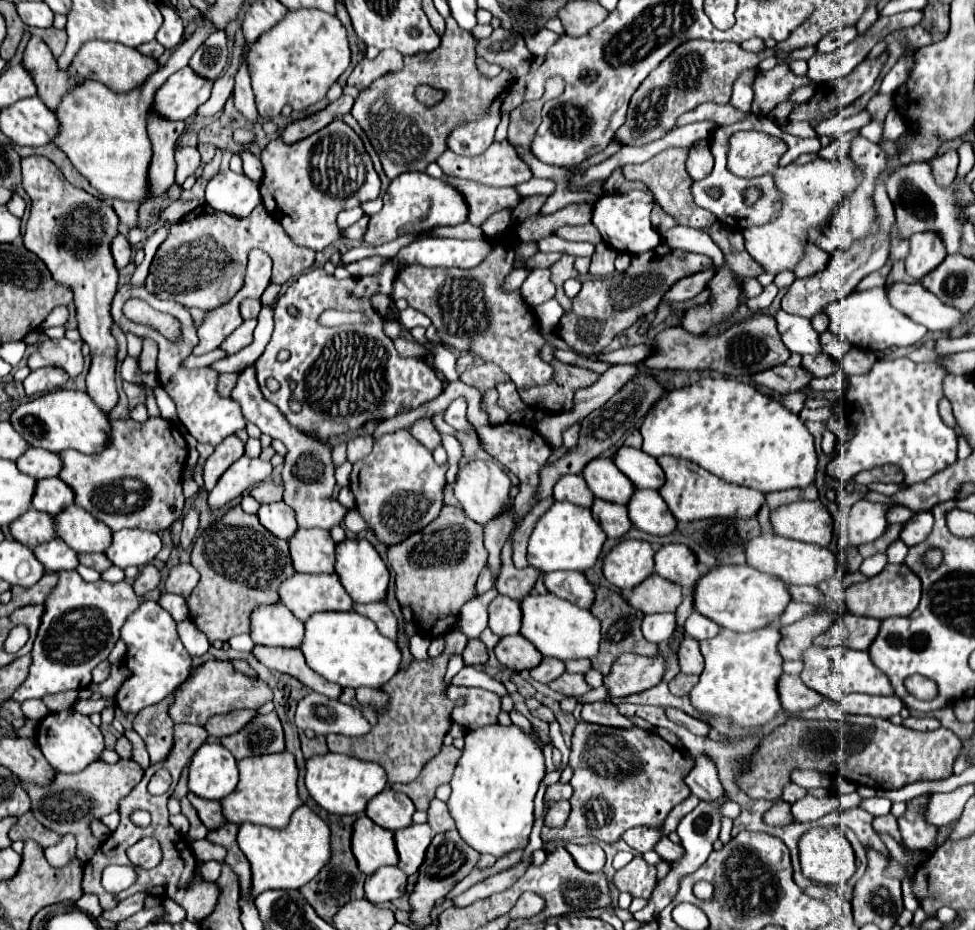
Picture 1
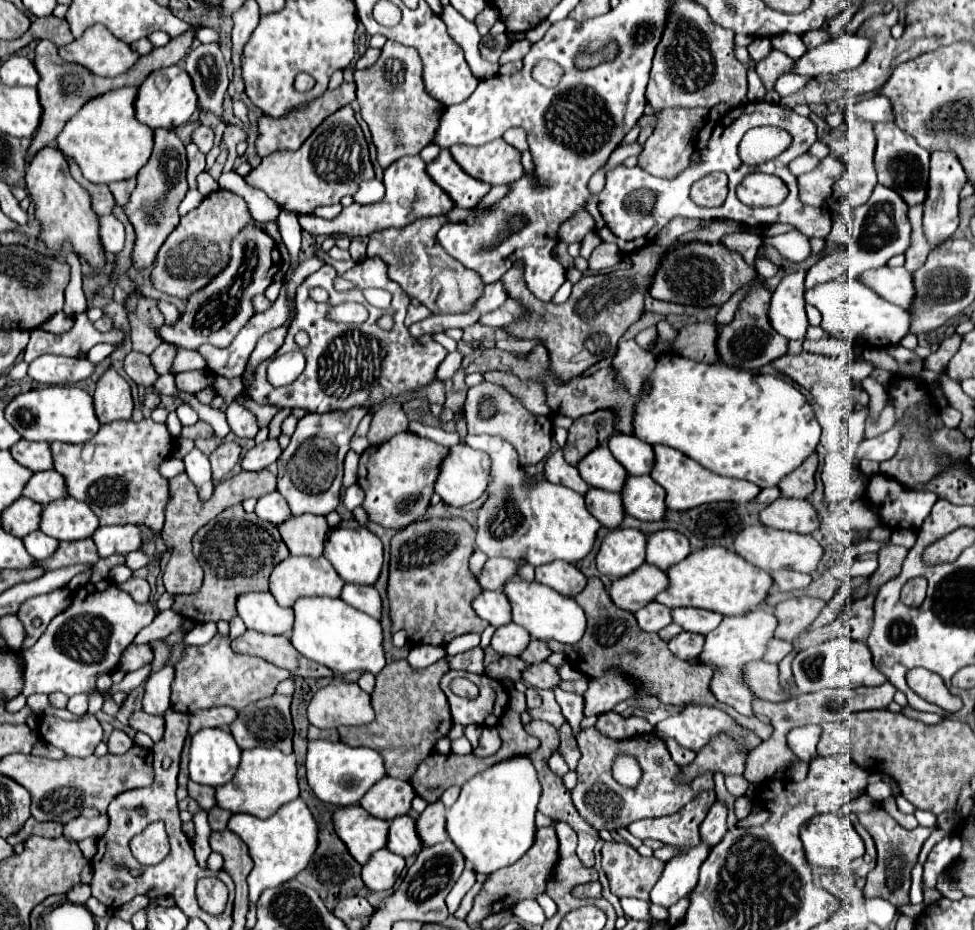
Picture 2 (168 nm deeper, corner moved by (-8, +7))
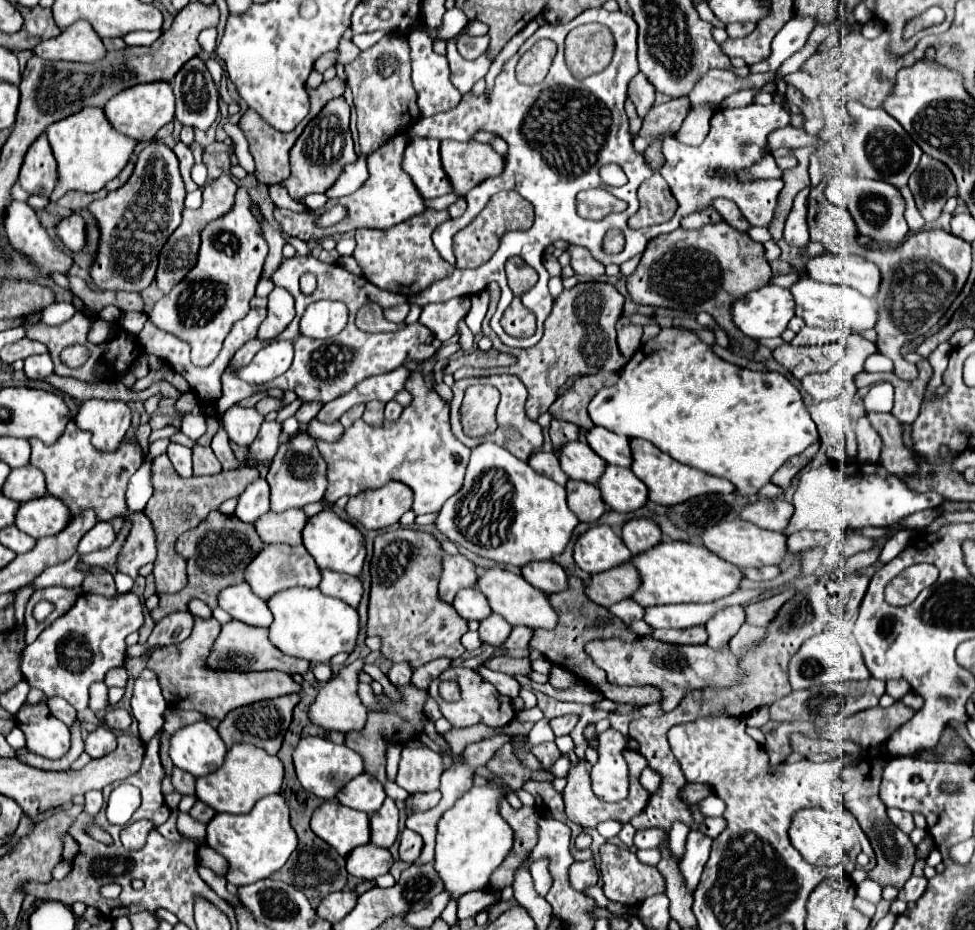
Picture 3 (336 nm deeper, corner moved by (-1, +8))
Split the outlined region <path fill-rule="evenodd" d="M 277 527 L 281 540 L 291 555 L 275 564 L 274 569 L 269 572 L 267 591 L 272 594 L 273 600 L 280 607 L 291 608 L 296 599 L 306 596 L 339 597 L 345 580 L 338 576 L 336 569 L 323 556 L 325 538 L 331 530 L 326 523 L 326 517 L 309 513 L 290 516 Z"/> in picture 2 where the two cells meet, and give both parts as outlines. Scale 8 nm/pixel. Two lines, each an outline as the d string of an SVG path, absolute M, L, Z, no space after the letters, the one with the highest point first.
M309 513L290 516L277 527L291 556L322 556L325 538L331 530L325 516Z
M290 555L286 560L275 564L274 569L269 572L267 591L280 607L291 608L296 599L306 596L337 598L344 583L345 580L338 576L338 572L325 556Z

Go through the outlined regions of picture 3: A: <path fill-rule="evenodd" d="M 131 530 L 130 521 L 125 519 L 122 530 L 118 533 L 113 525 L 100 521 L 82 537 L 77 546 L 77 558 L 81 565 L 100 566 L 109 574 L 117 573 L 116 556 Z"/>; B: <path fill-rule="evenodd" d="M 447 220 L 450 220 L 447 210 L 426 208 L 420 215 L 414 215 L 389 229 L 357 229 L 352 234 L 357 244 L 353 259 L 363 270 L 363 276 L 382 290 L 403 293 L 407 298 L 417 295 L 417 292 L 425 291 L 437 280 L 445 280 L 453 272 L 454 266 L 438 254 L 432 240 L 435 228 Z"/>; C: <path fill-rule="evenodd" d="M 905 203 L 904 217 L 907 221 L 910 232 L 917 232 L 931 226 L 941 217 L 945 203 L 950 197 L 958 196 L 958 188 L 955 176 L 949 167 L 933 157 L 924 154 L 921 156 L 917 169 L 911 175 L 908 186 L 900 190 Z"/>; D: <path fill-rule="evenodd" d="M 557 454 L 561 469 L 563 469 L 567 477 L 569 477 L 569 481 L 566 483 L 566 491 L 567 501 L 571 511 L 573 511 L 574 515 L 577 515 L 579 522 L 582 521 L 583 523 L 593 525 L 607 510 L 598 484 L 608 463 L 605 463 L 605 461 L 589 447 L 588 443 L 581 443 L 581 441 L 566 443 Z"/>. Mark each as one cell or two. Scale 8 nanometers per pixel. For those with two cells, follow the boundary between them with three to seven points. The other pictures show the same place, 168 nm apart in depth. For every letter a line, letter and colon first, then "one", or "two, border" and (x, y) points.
A: two, border (116, 533), (113, 542), (109, 546), (77, 556)
B: one
C: two, border (908, 186), (918, 213), (927, 225)
D: two, border (569, 480), (583, 480), (597, 484)

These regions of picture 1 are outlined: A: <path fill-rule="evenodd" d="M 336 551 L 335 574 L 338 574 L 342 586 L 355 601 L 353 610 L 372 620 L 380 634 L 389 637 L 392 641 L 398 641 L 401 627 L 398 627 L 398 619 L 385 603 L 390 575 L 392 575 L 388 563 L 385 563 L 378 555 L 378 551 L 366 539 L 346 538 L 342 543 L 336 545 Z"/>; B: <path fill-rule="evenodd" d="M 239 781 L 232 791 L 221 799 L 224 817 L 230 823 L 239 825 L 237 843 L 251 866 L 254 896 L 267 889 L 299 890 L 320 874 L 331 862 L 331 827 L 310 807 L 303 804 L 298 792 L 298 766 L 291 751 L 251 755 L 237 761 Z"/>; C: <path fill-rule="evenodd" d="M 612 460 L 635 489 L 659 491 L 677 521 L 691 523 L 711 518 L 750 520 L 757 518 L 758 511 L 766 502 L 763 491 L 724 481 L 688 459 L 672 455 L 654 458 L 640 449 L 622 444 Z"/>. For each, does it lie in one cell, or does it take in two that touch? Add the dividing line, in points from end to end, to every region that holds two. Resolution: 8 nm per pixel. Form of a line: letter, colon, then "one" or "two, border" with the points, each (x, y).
A: two, border (354, 602), (369, 602), (384, 603)
B: two, border (303, 804), (291, 815), (284, 828), (273, 828), (249, 821), (243, 822), (239, 826)
C: two, border (657, 458), (657, 463), (665, 474), (665, 481), (659, 490)

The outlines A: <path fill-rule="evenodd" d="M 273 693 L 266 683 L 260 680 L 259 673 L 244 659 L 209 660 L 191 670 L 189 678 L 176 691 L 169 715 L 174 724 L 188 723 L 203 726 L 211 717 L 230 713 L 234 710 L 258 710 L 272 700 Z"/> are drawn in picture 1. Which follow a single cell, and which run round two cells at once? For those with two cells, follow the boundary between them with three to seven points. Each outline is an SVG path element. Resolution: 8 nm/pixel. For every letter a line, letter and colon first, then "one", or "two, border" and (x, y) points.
A: two, border (230, 661), (230, 664), (235, 669), (255, 680), (259, 680)

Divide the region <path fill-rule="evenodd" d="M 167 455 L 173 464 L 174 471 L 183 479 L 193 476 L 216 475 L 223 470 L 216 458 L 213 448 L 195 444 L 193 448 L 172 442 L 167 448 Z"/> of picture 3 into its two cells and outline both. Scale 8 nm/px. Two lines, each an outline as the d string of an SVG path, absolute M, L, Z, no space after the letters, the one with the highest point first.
M171 441L167 448L167 455L173 464L174 471L183 479L190 479L194 476L192 448Z
M195 444L192 451L194 476L216 475L223 470L212 447Z

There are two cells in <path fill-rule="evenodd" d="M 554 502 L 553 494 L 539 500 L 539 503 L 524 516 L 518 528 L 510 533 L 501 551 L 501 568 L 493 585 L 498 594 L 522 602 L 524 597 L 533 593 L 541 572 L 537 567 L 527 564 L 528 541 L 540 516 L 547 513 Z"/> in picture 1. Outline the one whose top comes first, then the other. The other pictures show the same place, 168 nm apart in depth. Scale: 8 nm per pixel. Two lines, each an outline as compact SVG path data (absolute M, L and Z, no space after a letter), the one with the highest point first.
M553 494L546 497L546 499L539 500L539 503L524 516L524 520L520 522L518 528L513 532L513 560L515 560L515 564L519 568L527 566L527 546L530 535L532 535L532 531L536 527L540 516L547 513L554 502Z
M513 532L510 533L510 537L507 538L503 551L501 551L501 568L493 587L498 590L498 594L522 602L524 597L533 593L541 572L530 564L523 568L519 568L515 564L512 536Z

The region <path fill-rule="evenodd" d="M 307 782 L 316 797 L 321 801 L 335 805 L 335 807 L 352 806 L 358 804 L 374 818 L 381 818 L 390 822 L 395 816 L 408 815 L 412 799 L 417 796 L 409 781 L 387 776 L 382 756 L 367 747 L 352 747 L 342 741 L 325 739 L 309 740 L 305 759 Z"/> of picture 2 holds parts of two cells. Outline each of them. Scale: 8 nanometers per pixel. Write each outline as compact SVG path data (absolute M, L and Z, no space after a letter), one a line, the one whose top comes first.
M325 739L308 741L305 767L308 785L316 797L335 807L358 804L369 788L387 775L383 758L376 750Z
M385 775L369 788L358 805L374 818L390 822L395 816L408 815L415 796L409 781Z

